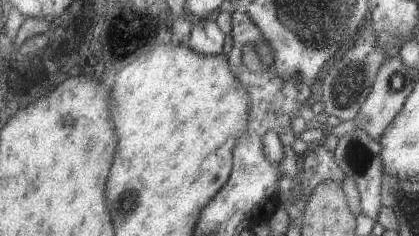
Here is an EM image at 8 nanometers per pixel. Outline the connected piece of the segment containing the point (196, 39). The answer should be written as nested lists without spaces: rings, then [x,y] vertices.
[[[212,18],[199,19],[191,28],[191,39],[188,44],[203,55],[217,55],[223,52],[225,32]]]

